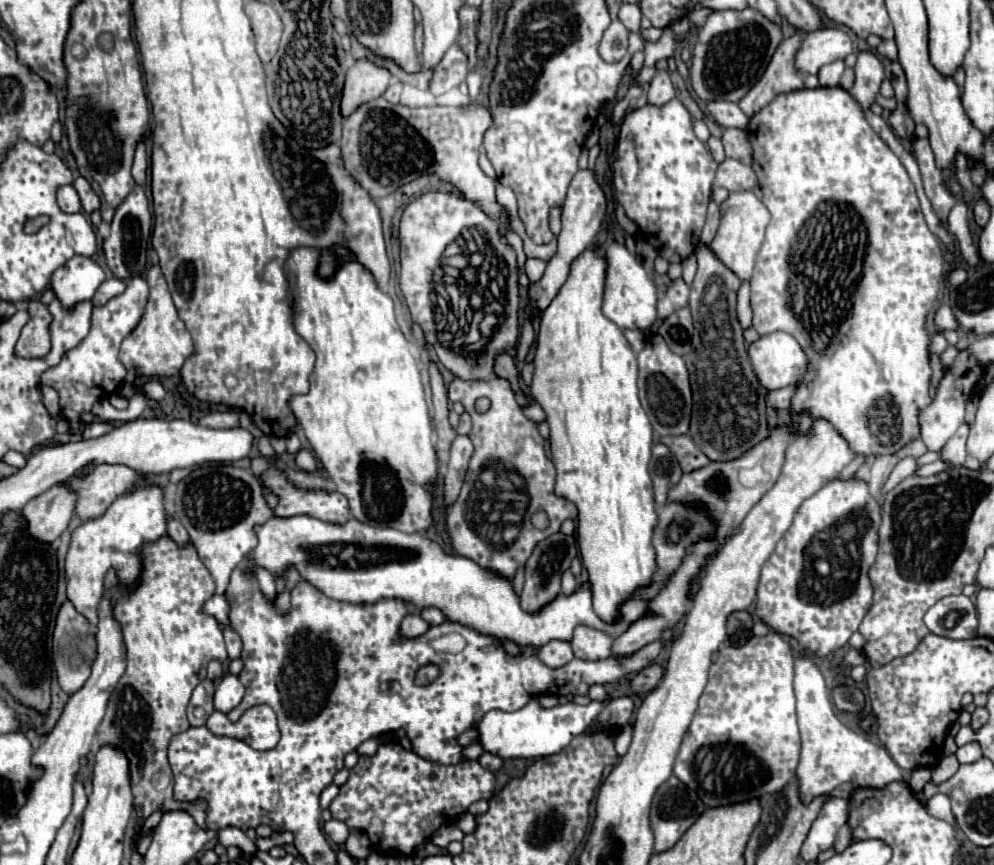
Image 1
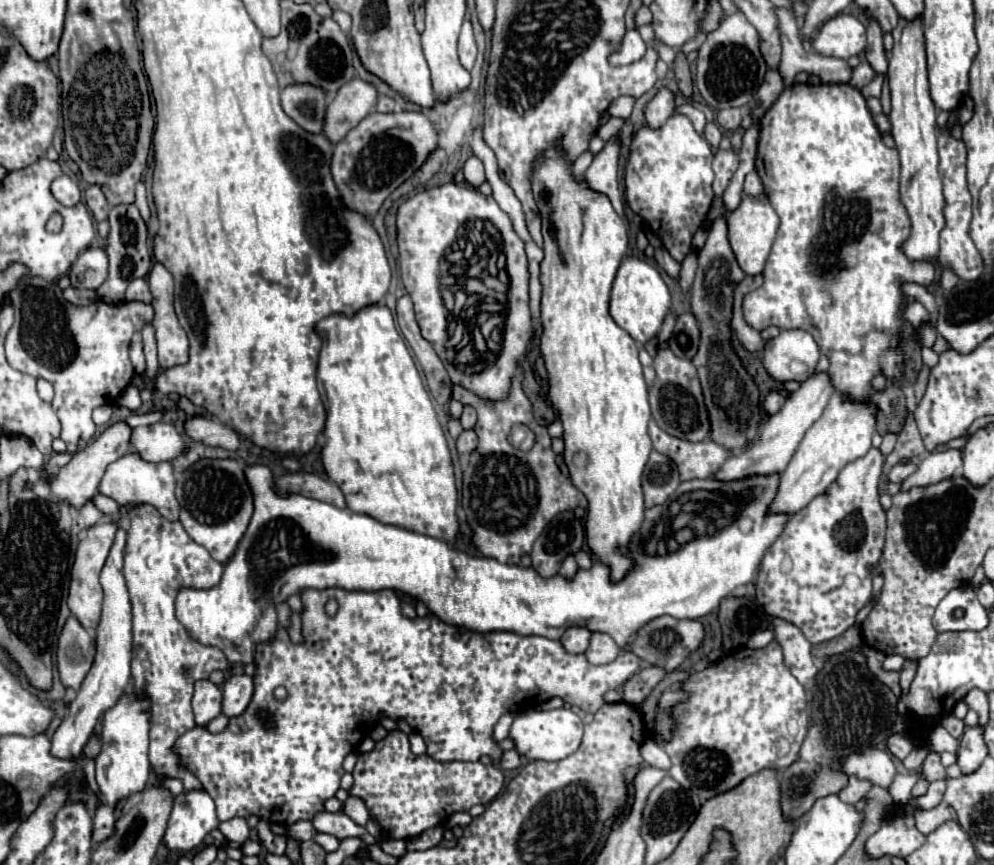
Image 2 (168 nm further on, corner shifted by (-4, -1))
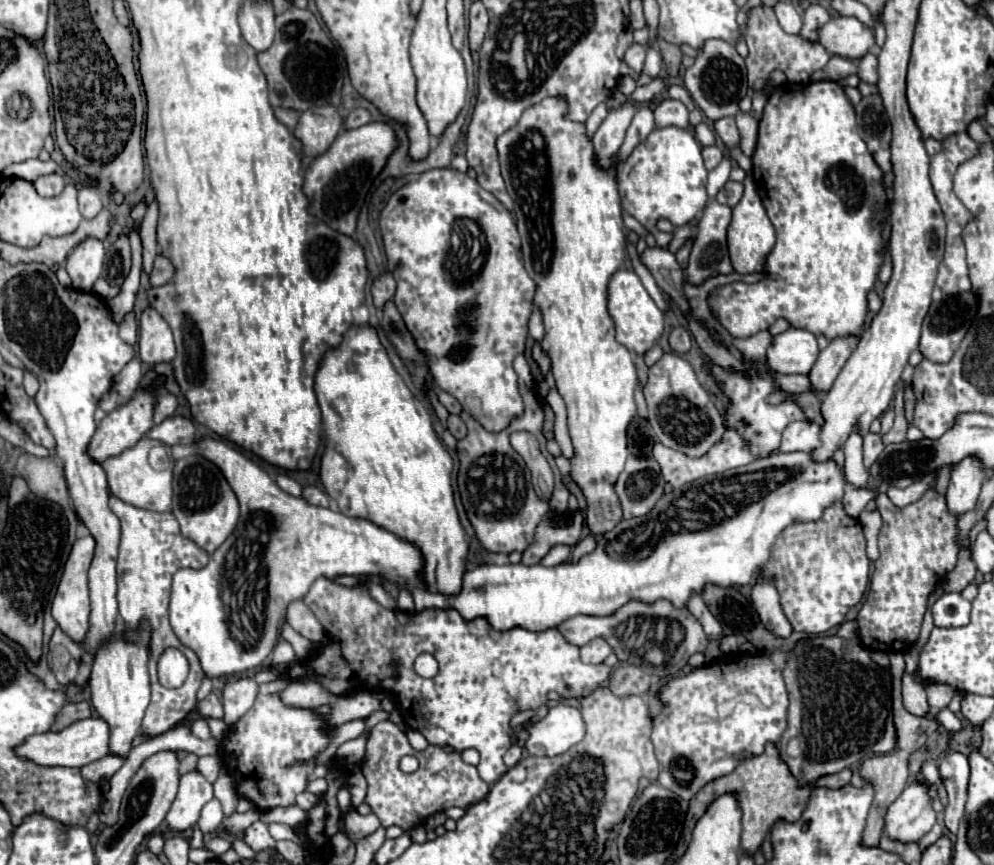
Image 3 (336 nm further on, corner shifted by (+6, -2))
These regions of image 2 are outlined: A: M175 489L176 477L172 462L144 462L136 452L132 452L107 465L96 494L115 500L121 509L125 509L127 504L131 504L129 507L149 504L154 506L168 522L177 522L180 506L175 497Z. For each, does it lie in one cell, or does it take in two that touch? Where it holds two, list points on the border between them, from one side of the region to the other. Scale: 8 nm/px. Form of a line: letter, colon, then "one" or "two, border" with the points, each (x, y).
A: one

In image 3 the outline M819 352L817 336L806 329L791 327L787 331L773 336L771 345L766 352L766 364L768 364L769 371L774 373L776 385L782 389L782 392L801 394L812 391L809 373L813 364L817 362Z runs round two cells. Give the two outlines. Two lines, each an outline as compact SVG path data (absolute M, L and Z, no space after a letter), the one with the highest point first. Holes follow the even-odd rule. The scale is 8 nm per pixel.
M791 327L779 335L774 335L766 352L769 371L780 375L809 374L817 362L820 348L817 336Z
M774 374L776 385L782 392L801 394L812 391L809 374L780 375Z

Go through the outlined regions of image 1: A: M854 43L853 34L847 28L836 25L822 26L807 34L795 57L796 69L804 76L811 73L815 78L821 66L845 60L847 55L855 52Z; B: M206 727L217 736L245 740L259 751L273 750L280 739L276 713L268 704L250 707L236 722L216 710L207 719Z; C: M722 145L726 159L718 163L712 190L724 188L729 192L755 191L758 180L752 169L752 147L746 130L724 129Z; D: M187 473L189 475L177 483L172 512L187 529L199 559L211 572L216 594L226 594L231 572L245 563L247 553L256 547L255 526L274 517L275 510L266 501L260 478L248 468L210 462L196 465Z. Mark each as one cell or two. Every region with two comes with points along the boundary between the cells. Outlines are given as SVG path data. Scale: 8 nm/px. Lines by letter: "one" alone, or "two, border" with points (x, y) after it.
A: one
B: one
C: two, border (726, 158), (734, 158), (751, 166)
D: one

